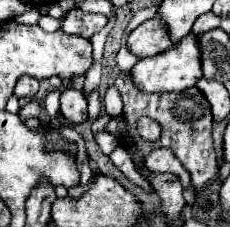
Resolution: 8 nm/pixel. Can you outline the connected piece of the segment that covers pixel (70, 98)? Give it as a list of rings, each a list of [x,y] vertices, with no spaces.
[[[65,89],[61,93],[61,115],[69,123],[83,123],[87,121],[87,97],[83,91],[77,89]]]

